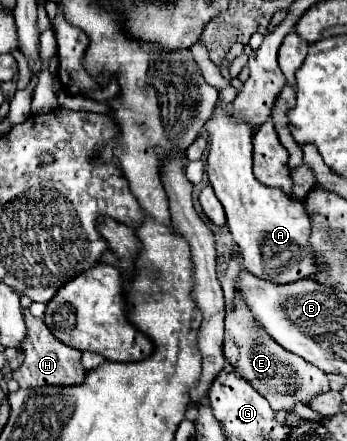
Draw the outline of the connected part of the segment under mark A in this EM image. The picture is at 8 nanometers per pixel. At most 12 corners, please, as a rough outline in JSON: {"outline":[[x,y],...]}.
{"outline":[[216,104],[208,180],[244,268],[314,274],[302,202],[252,174],[252,126]]}

